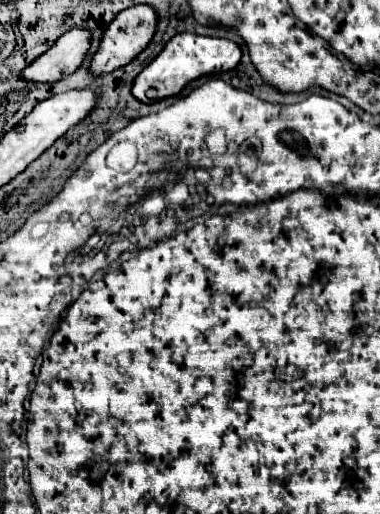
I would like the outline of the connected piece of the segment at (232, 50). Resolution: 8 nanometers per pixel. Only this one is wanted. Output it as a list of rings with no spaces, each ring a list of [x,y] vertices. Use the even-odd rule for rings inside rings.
[[[190,32],[176,34],[164,50],[136,76],[132,94],[140,102],[156,102],[160,98],[176,96],[180,90],[190,84],[192,80],[206,76],[206,74],[216,74],[216,72],[230,72],[240,64],[242,52],[236,42],[226,40],[226,38],[210,38],[210,36],[198,36]]]

